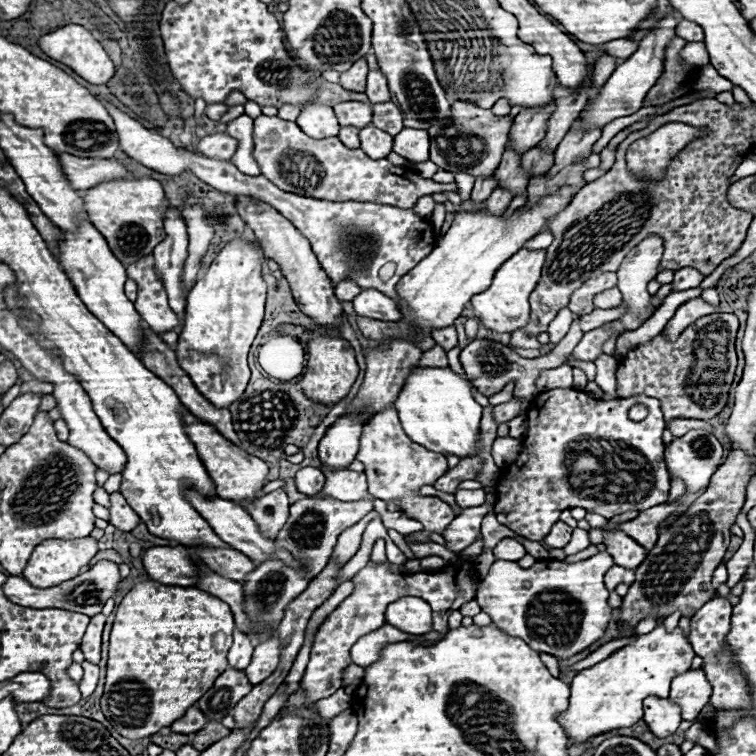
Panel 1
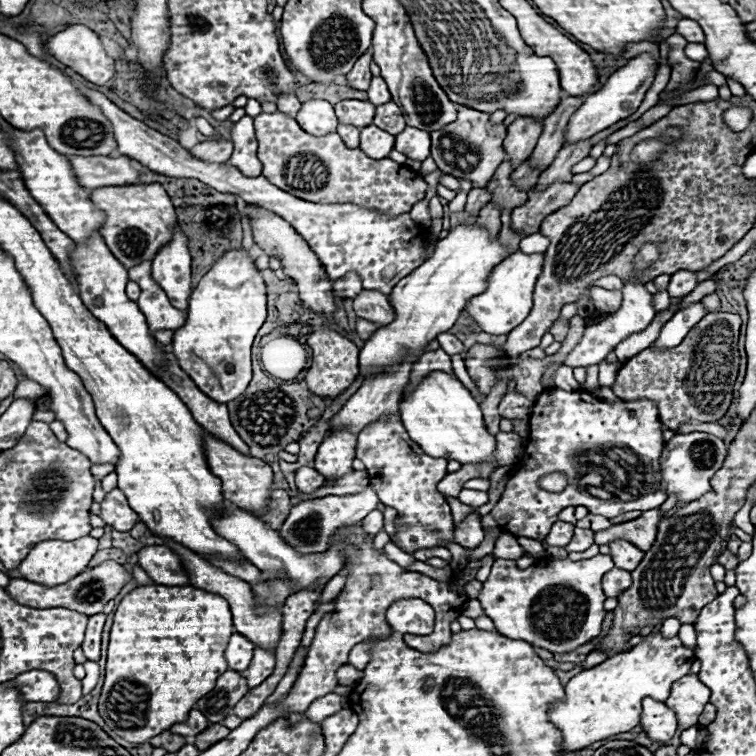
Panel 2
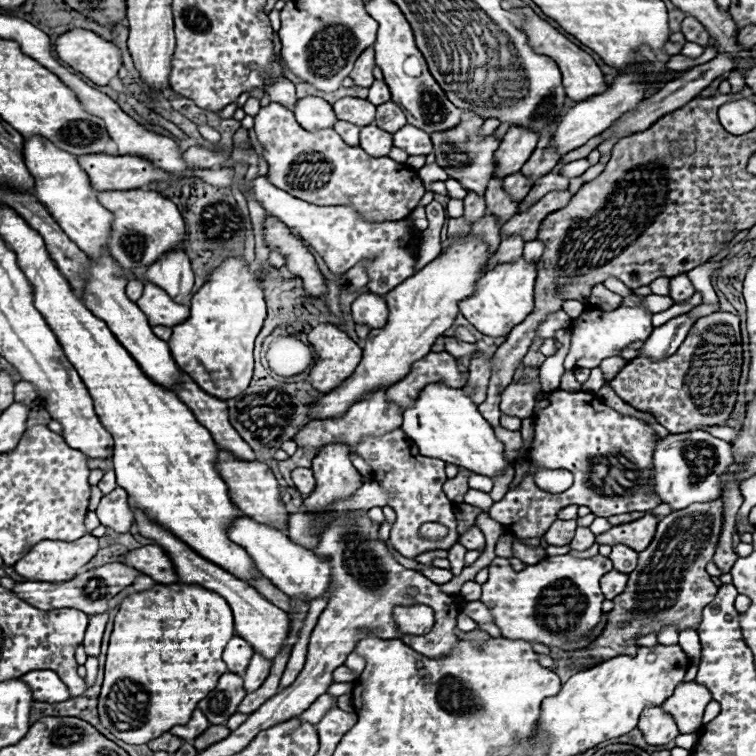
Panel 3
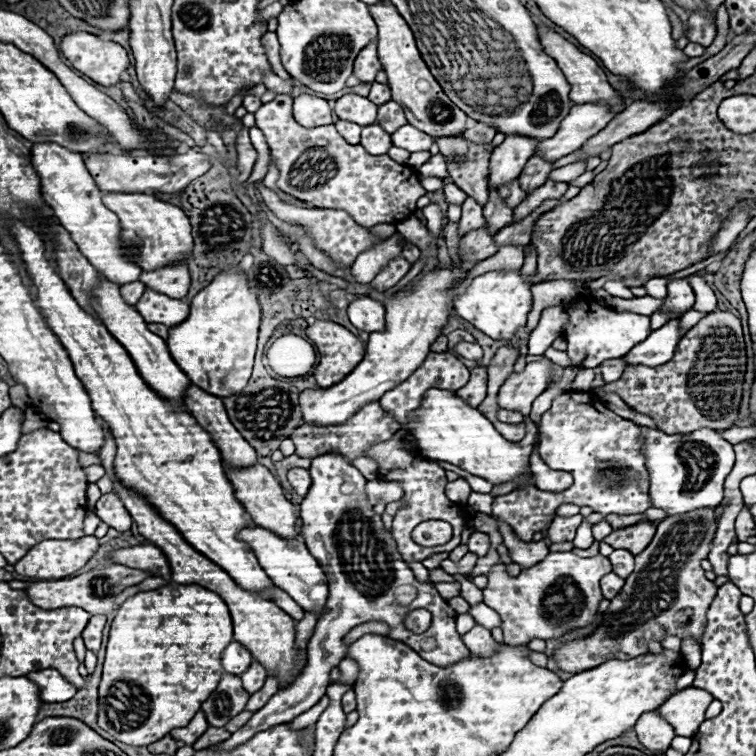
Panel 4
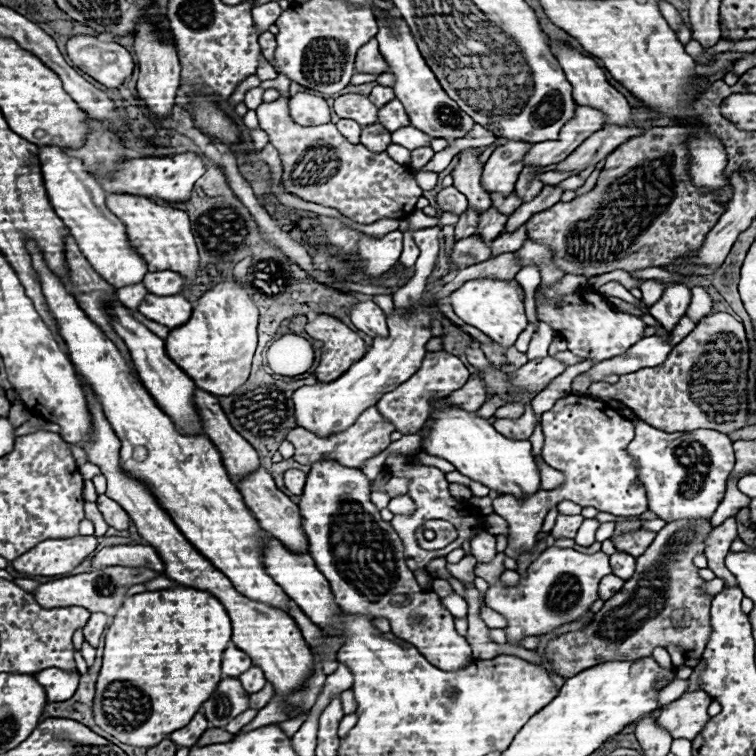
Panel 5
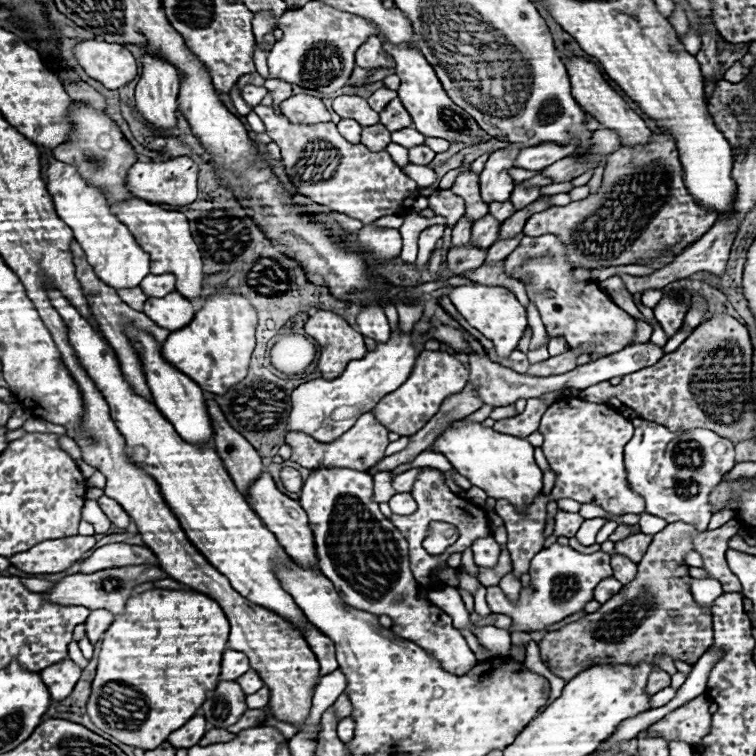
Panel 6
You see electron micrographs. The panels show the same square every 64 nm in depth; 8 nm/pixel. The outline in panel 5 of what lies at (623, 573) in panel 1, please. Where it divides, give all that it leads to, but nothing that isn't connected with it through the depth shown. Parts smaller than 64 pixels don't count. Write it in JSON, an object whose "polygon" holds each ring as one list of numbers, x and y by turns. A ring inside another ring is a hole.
{"polygon":[[610,574,608,578,602,578,602,582,600,582,600,586,598,586,598,596,600,596,600,600,612,598,612,594,616,594,618,590,622,590,622,586,624,586,624,580,616,578,614,574]]}

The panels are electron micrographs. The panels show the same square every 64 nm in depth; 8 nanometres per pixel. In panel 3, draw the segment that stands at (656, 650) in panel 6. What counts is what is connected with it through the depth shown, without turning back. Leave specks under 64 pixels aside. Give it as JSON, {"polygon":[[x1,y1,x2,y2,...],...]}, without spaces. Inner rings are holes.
{"polygon":[[722,498,716,502,688,506,688,510,676,510,662,518,658,522,654,540,638,554,638,566,632,574,628,574,624,592,614,598,614,608,608,612,608,622,602,634,586,648,574,650,570,656,570,666,590,668,620,654,634,656,638,654,636,640,646,634,658,634,664,626,676,626,678,632,688,628,698,630,702,610,712,602,718,590,704,566,712,560,722,518]]}

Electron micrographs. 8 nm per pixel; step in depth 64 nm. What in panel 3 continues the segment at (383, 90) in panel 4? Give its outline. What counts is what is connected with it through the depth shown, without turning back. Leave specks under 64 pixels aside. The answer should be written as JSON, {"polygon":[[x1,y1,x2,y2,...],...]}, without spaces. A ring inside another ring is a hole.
{"polygon":[[374,80,374,84,370,86,370,94,368,94,368,100,372,104,384,104,390,100,390,90,382,80]]}

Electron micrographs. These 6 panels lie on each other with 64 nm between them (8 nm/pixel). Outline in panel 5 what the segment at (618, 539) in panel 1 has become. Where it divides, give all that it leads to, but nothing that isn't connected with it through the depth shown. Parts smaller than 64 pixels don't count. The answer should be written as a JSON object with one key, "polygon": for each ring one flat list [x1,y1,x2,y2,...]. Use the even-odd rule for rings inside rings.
{"polygon":[[614,552,610,556,610,566,612,566,612,572,622,578,622,580,628,580,632,578,634,570,636,570,636,560,624,552]]}

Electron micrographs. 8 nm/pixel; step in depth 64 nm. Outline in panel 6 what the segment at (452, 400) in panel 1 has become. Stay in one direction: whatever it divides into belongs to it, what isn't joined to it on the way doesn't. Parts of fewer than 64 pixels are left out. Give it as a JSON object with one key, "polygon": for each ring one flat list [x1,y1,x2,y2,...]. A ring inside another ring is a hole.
{"polygon":[[454,422,450,430,440,434,434,442,434,452,442,452,454,466,454,470,466,476,474,486,482,488,494,500,508,500,518,512,534,502,542,494,542,470,534,462,534,446,528,440,504,436,482,424]]}

